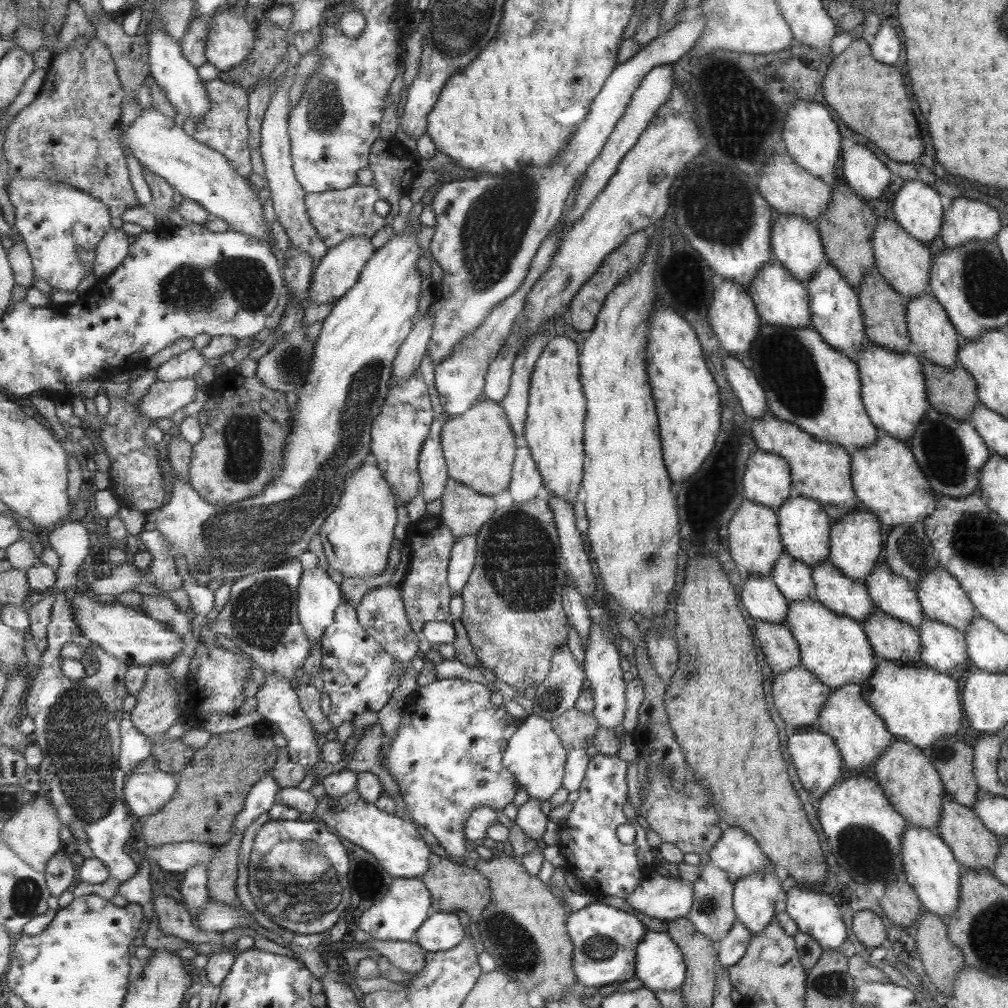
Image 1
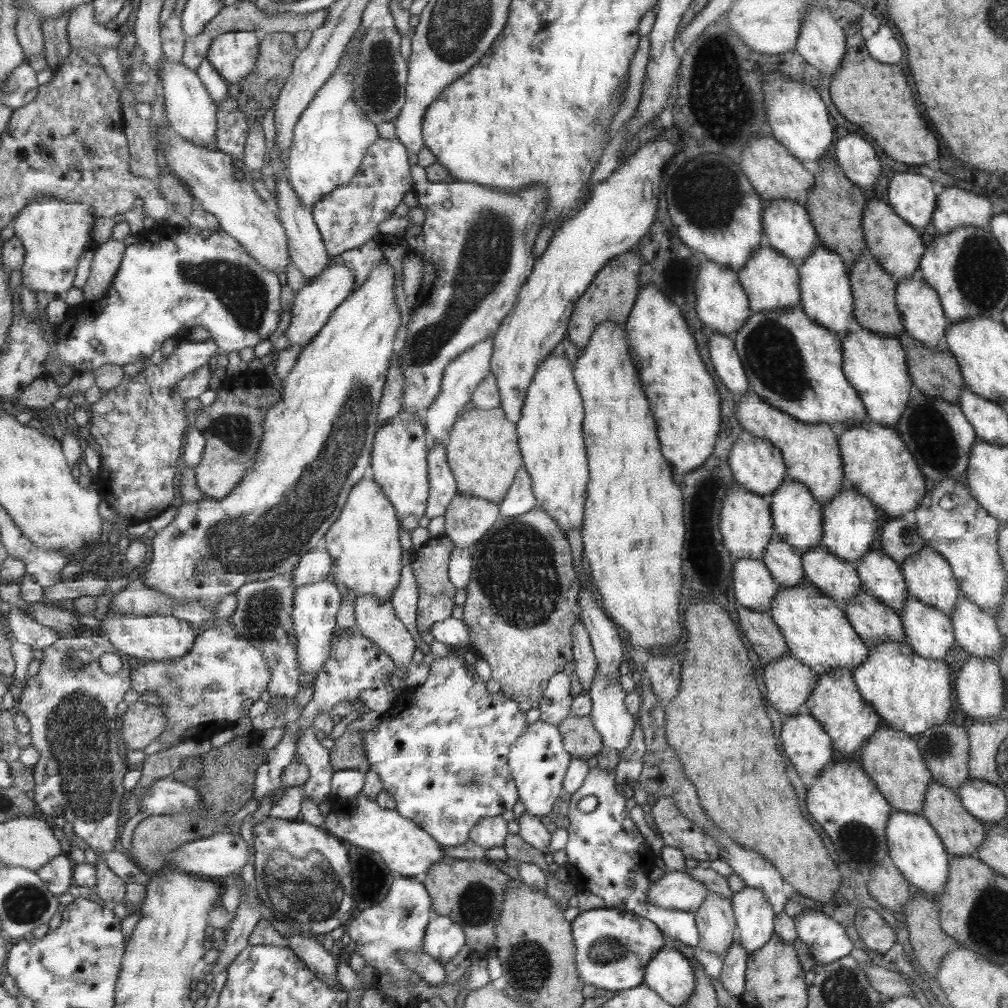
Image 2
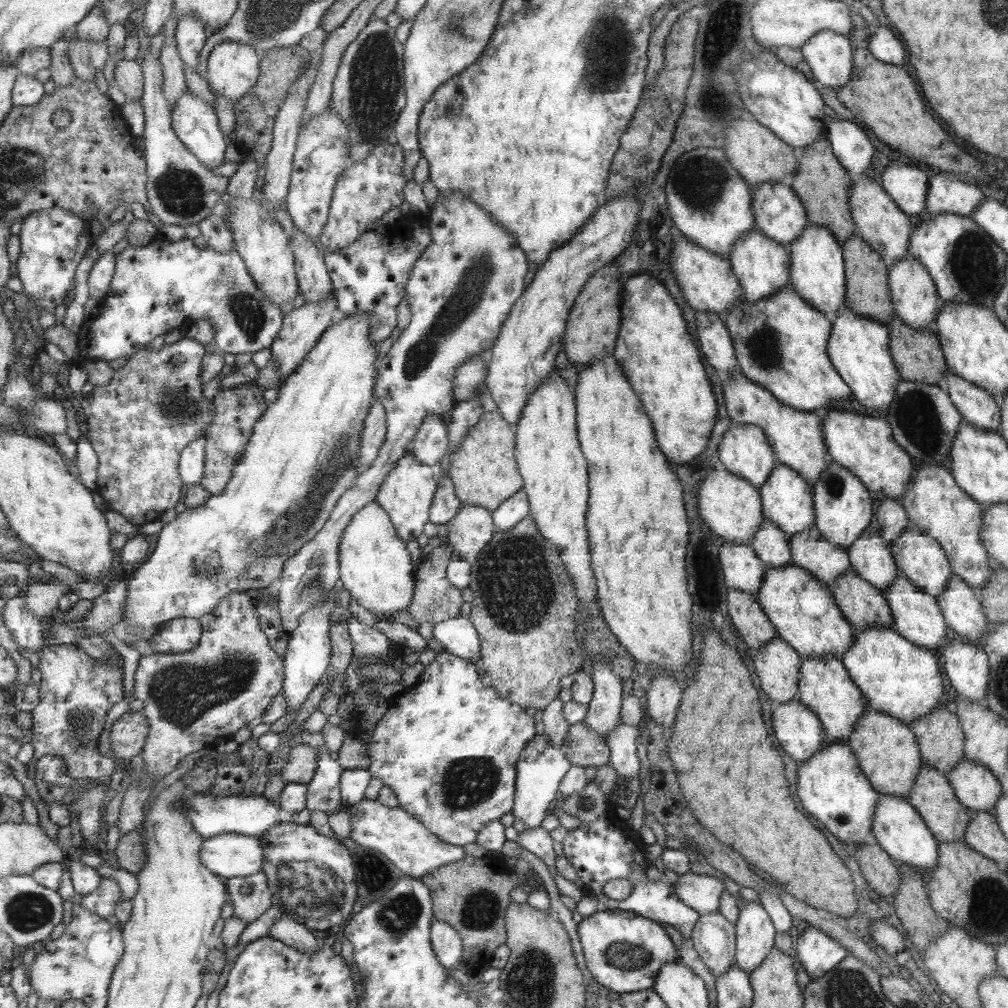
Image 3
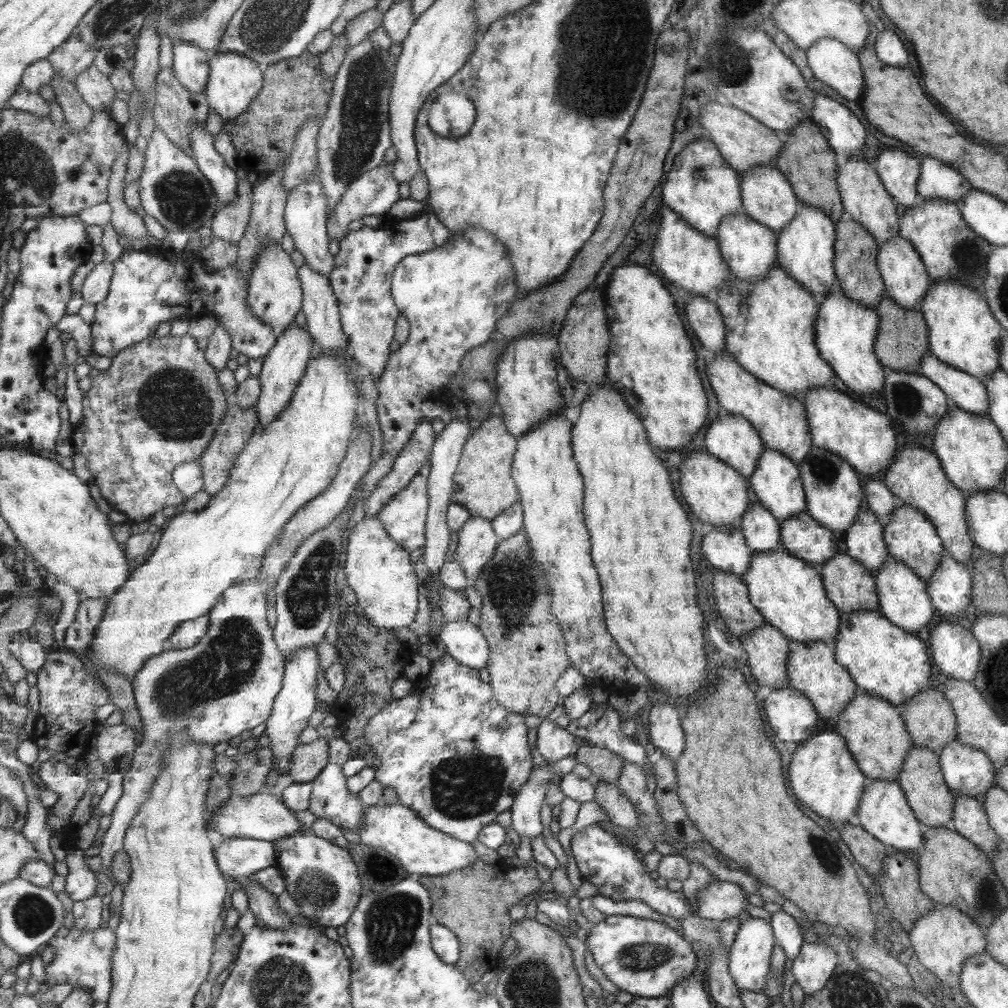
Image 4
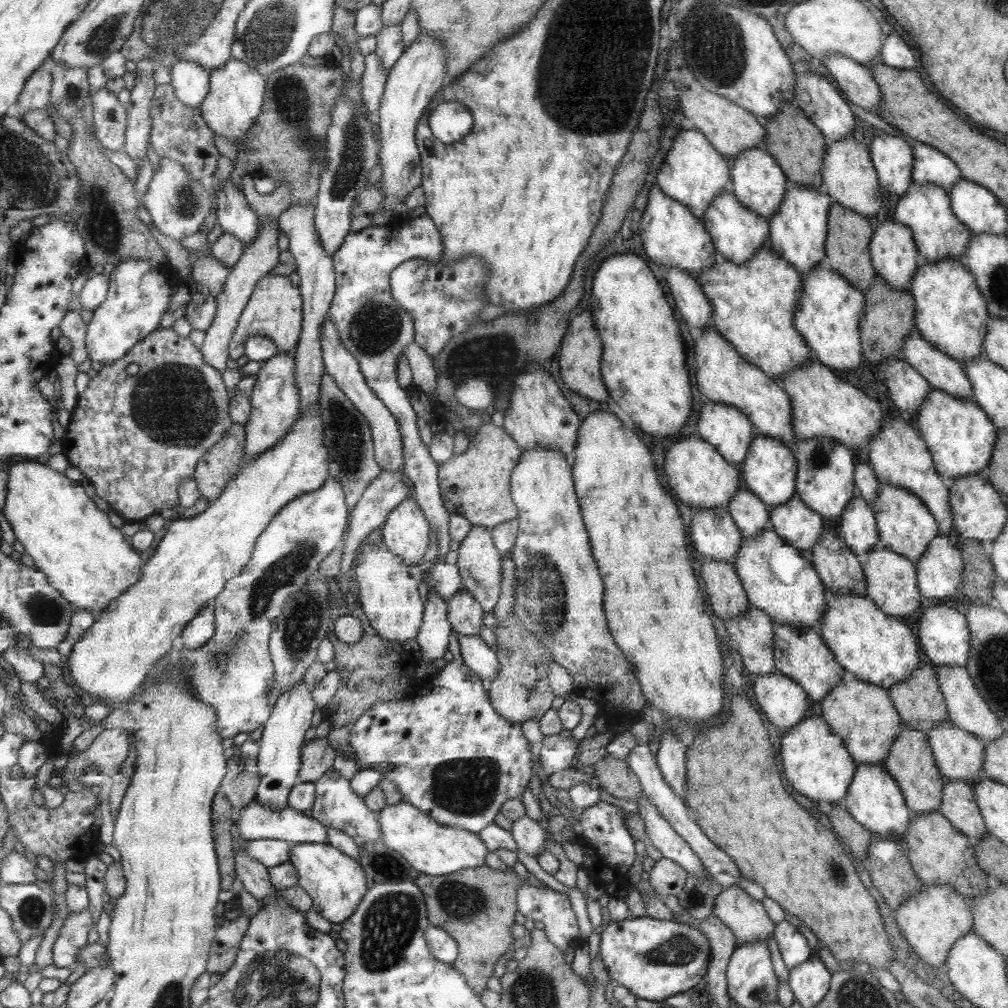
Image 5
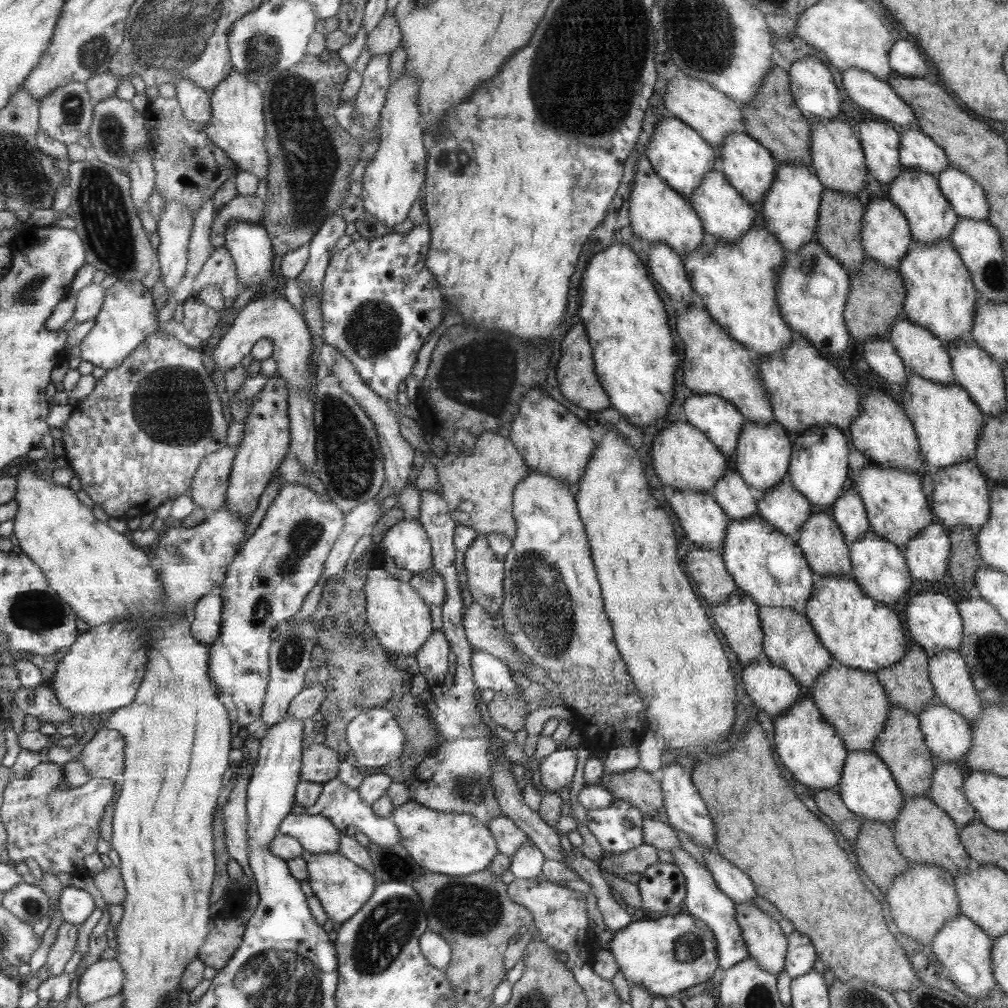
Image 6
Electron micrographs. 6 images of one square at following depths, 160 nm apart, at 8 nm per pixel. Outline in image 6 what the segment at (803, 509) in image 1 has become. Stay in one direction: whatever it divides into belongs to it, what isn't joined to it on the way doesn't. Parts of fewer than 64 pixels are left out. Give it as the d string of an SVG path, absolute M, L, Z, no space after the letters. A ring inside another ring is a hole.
M775 420L769 424L744 421L737 441L736 461L732 465L754 493L759 494L781 482L781 478L787 472L787 464L791 464L791 456L792 444Z

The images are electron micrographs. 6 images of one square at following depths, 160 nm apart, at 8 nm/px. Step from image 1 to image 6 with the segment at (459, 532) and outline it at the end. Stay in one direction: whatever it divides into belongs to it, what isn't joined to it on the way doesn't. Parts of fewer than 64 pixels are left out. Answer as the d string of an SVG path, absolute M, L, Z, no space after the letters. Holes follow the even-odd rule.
M485 535L477 536L464 554L464 566L468 575L467 587L473 600L483 605L493 617L500 614L506 597L506 562L492 550Z

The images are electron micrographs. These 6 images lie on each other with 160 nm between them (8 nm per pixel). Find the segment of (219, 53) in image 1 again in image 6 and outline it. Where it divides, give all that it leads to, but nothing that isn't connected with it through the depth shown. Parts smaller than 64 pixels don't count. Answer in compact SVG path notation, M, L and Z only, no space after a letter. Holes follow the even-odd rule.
M234 69L221 81L217 90L211 92L211 96L212 119L206 126L209 138L225 150L239 171L252 173L263 182L271 170L271 159L264 143L267 134L264 90L257 83L251 82L242 72Z

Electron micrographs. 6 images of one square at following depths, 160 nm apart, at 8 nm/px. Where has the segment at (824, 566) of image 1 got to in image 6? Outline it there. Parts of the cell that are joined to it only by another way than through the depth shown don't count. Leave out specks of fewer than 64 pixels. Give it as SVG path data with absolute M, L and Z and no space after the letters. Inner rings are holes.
M790 481L756 494L757 515L783 535L799 532L813 508Z

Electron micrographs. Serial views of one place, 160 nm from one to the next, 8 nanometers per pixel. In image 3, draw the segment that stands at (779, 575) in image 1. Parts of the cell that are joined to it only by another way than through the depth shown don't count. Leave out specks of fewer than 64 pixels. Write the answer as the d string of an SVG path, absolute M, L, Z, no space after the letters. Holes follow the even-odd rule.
M769 521L761 523L760 530L753 535L749 546L760 557L768 569L791 565L791 548L789 538L780 528Z

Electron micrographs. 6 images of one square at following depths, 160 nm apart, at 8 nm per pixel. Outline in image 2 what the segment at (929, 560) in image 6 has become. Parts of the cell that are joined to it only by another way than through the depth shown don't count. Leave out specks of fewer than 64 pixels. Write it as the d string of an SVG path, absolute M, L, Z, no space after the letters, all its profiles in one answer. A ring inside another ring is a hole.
M961 593L951 615L958 647L977 658L993 659L1003 646L993 617L987 612L983 614L980 607Z

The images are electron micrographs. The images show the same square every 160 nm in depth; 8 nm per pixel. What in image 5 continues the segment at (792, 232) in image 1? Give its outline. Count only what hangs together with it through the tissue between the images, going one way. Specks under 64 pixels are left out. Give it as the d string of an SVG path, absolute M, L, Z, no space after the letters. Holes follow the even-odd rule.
M754 147L739 153L730 162L732 166L731 193L749 210L762 217L772 217L781 206L785 194L784 172L779 170L775 159L763 149Z

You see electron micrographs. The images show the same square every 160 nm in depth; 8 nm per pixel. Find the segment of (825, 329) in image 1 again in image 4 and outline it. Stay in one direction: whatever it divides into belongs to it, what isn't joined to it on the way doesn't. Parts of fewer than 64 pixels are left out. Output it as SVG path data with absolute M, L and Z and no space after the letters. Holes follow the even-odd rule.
M802 202L801 210L788 226L779 232L777 241L777 264L793 279L796 279L812 297L819 302L830 293L835 282L836 227L832 219L819 207Z

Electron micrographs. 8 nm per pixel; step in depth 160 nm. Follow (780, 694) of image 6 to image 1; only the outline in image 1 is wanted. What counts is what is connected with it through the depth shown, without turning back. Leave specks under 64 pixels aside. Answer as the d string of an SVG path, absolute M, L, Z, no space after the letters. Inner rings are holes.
M804 728L803 730L795 730L793 736L787 738L787 752L789 758L797 770L797 778L803 786L805 792L809 792L813 796L813 804L827 792L829 789L839 785L844 778L841 778L841 756L837 752L836 744L833 744L830 735L817 730L817 728Z

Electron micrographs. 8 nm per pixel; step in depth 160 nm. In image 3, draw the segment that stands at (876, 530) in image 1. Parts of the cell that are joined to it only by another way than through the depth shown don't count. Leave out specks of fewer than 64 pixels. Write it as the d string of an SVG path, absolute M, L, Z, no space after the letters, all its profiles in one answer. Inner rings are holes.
M829 460L824 472L820 474L820 477L813 483L813 510L816 511L816 530L821 532L825 542L832 543L841 547L843 550L847 551L853 543L860 538L860 534L864 533L867 529L867 524L873 516L873 510L871 508L871 498L867 494L867 490L863 488L864 483L859 482L858 478L852 471L845 470L844 467L839 466L837 463Z

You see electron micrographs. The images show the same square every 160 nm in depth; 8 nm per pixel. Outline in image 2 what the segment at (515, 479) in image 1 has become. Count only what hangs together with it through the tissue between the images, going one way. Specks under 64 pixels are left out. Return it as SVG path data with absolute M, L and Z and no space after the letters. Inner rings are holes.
M524 464L517 472L516 481L509 489L505 501L500 504L501 518L513 518L513 516L527 514L538 506L537 500L533 488L533 477Z

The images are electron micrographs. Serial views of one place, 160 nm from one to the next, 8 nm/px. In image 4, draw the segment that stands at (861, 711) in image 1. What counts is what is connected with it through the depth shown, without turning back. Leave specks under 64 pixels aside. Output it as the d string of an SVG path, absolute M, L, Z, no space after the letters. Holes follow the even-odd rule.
M788 641L788 686L811 699L823 720L833 720L853 700L857 693L851 675L835 659L830 645L821 642L797 643Z

